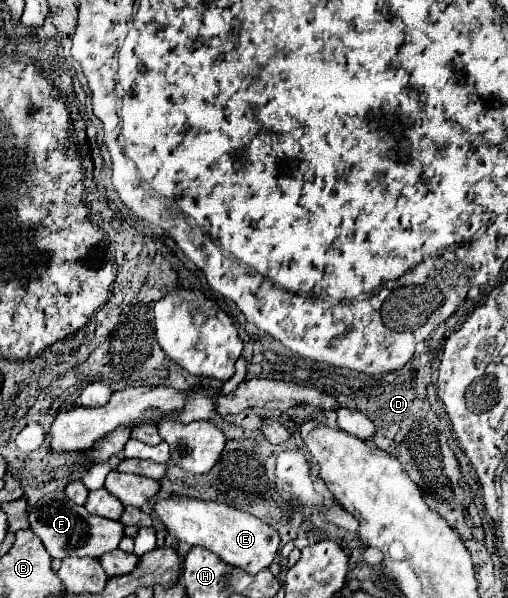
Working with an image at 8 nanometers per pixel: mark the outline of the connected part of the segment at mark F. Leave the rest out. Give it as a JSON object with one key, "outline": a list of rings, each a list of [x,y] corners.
{"outline":[[[63,490],[49,492],[39,502],[35,502],[29,508],[29,522],[31,522],[31,530],[43,540],[51,558],[65,558],[65,556],[99,558],[101,554],[107,554],[119,546],[125,530],[125,524],[89,514],[83,506],[73,504]]]}

